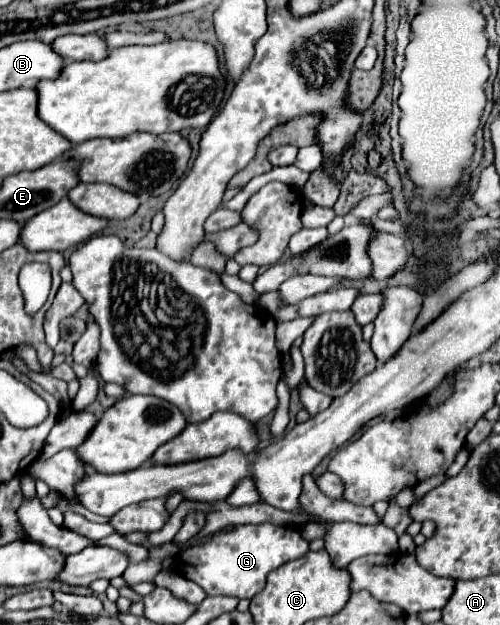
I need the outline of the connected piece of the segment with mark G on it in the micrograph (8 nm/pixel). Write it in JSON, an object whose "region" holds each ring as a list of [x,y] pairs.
{"region":[[[234,525],[230,531],[214,533],[206,543],[190,547],[176,557],[180,573],[196,581],[206,595],[228,595],[238,599],[252,599],[266,585],[266,575],[280,565],[306,555],[308,541],[302,539],[300,529],[294,525]]]}

